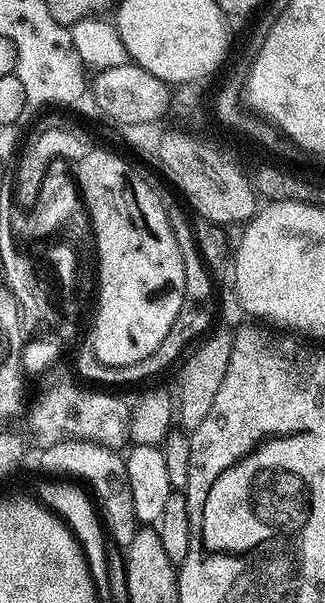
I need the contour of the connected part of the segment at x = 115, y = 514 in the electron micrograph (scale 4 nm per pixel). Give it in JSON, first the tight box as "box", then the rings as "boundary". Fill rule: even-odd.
{"box":[24,437,139,547],"boundary":[[[65,437],[50,445],[36,448],[26,448],[24,468],[38,469],[41,475],[52,475],[57,479],[76,479],[84,483],[99,506],[103,528],[112,544],[114,541],[118,547],[124,547],[131,543],[131,539],[135,539],[139,522],[135,515],[135,499],[131,499],[131,479],[127,479],[125,458],[116,448],[101,445],[98,441],[84,441],[82,437]]]}

